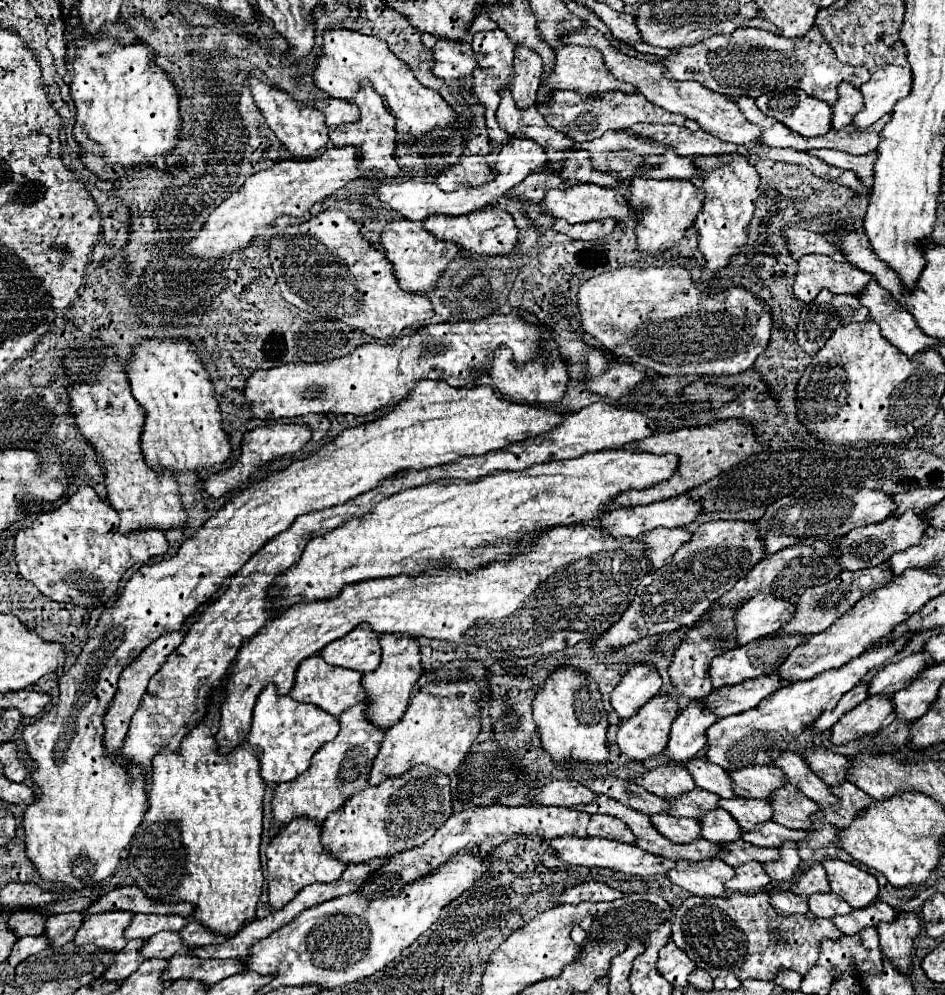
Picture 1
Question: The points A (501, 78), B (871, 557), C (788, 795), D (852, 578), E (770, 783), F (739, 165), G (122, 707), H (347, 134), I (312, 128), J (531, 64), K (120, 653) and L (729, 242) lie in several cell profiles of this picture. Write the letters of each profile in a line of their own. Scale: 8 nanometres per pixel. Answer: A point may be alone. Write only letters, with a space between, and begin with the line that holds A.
A
B
C
D
E
F L
G
H
I
J
K

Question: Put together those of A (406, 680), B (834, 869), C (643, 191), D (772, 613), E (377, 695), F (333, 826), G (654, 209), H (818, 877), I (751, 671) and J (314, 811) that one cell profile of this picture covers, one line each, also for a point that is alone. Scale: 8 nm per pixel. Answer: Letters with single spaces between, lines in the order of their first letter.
A E
B
C G
D
F
H
I
J

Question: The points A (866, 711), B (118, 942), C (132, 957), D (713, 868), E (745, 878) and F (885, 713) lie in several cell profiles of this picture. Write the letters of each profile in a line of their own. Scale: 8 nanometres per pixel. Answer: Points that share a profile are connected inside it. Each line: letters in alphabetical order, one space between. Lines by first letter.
A F
B
C
D
E

